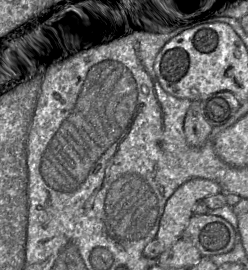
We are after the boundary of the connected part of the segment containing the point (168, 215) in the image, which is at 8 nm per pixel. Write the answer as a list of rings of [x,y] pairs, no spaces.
[[[195,178],[184,183],[172,194],[166,203],[156,237],[161,253],[183,238],[197,202],[222,191],[215,181]]]

